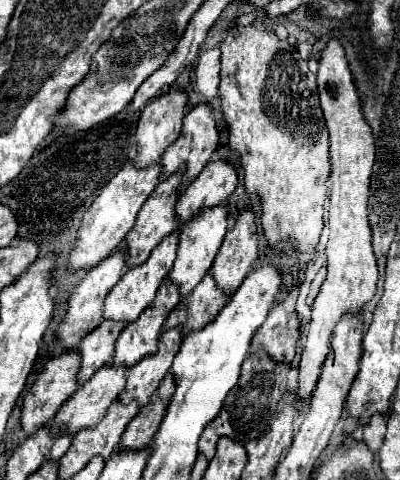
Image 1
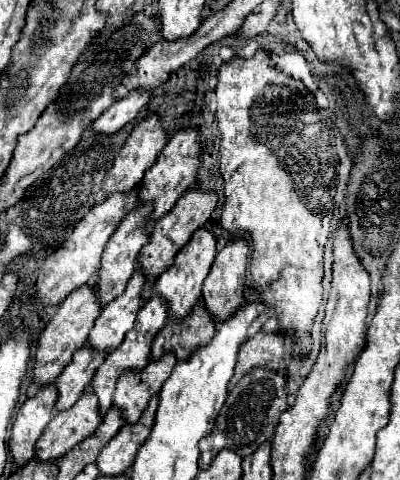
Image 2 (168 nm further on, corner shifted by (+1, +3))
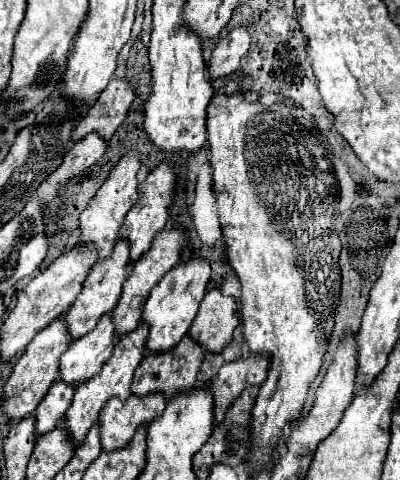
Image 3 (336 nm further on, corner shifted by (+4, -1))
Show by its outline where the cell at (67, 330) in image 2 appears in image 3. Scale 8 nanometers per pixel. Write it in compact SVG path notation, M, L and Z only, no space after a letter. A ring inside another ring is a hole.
M58 317L50 323L50 327L42 329L26 347L24 355L16 361L14 371L4 387L4 411L12 421L18 421L26 415L32 415L38 407L38 403L46 397L50 385L58 379L58 367L60 367L60 357L66 353L70 347L70 335L66 329L64 317Z

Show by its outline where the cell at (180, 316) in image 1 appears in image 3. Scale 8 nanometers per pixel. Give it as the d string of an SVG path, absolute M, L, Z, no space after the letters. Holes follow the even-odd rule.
M186 335L178 343L178 347L172 347L170 351L158 351L158 355L146 353L146 357L140 361L140 365L134 373L132 393L134 395L148 395L150 391L162 391L166 395L166 399L170 399L178 391L188 391L196 385L196 375L200 371L202 361L204 361L204 349L190 335Z

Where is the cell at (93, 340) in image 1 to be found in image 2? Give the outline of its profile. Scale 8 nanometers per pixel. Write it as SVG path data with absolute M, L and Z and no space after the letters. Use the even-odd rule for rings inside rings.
M81 347L75 355L73 361L63 369L63 373L57 377L55 387L57 387L57 403L55 411L65 411L77 403L77 399L83 395L87 385L91 383L97 367L103 363L105 353L93 351L89 347Z

